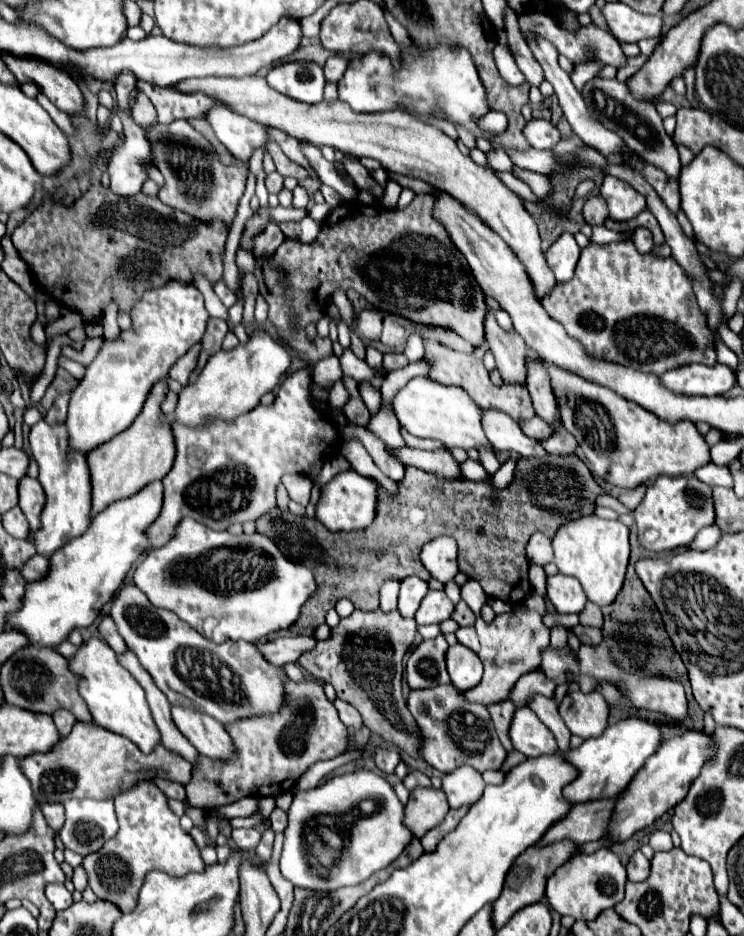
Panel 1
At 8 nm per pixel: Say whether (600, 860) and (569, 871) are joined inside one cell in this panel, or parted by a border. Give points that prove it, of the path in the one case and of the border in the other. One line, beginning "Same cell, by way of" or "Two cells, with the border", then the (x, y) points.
Same cell, by way of (572, 871)

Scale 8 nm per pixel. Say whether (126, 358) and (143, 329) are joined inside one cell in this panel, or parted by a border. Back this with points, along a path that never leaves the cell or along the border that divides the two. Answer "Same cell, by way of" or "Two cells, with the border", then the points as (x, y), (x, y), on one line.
Same cell, by way of (137, 343)

